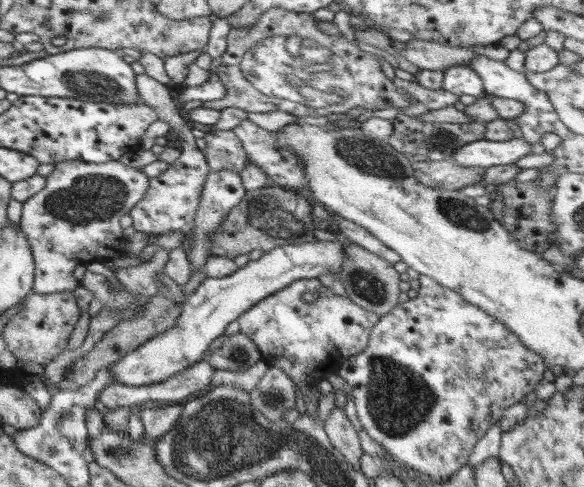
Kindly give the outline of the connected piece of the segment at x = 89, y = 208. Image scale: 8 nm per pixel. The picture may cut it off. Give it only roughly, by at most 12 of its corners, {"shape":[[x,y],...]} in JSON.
{"shape":[[117,161],[55,165],[22,208],[33,291],[74,267],[140,258],[120,217],[149,177]]}

